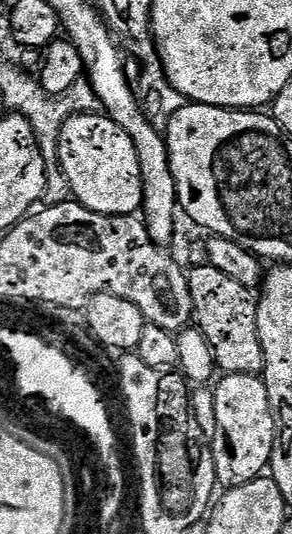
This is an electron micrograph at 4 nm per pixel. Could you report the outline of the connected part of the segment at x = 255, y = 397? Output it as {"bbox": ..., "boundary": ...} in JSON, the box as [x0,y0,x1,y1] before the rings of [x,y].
{"bbox":[213,374,276,488],"boundary":[[[228,374],[219,377],[218,386],[213,387],[214,398],[215,398],[215,412],[216,412],[216,432],[213,441],[217,443],[214,446],[214,467],[216,468],[216,476],[218,477],[217,485],[222,488],[229,488],[232,486],[243,486],[248,484],[253,478],[261,478],[267,473],[268,467],[270,465],[270,457],[274,451],[274,443],[276,441],[276,419],[274,417],[274,410],[270,406],[270,401],[268,400],[268,388],[266,387],[265,381],[257,374]]]}

